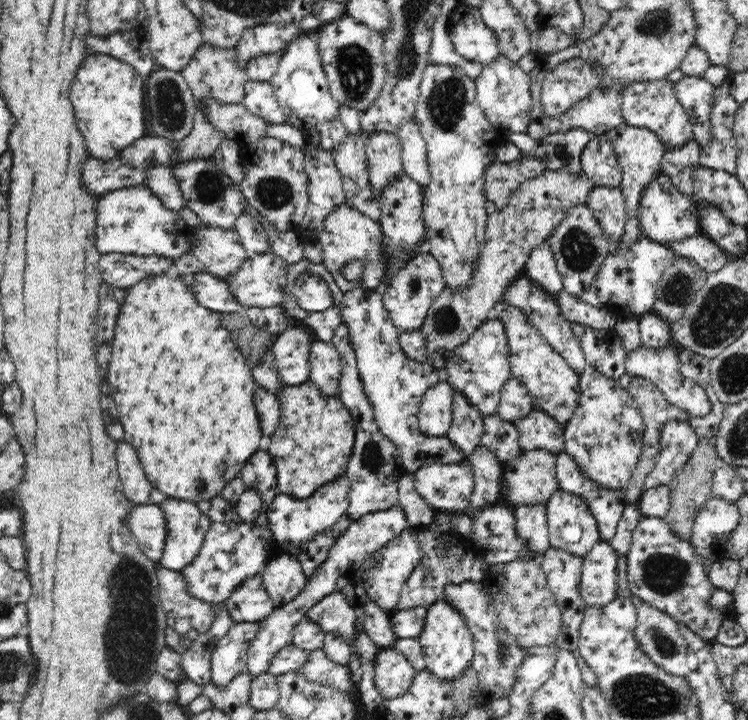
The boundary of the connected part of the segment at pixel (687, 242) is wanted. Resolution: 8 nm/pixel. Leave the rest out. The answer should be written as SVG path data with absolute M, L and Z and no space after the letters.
M701 233L664 246L679 256L688 257L706 273L719 272L731 259L712 239Z

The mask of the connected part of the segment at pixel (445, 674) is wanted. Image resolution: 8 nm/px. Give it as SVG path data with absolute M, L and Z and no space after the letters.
M438 599L427 607L424 628L416 638L422 647L425 669L444 681L451 683L471 665L475 640L464 617L446 599Z

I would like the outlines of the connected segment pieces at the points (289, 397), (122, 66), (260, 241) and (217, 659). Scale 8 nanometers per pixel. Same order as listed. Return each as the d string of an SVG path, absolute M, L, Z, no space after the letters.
M309 380L303 382L299 385L294 385L291 387L283 386L279 389L279 392L276 394L278 402L280 403L280 410L282 410L282 418L280 418L280 424L278 428L272 433L270 440L267 440L265 444L270 442L270 450L267 450L272 457L274 464L277 468L277 487L280 493L287 494L288 496L294 497L296 499L306 499L309 496L312 496L321 486L336 480L336 478L343 476L346 472L347 464L349 463L350 457L353 453L353 448L355 445L355 423L348 411L348 408L344 407L344 403L340 400L338 395L335 396L322 396L322 393L319 391L319 388Z
M91 53L84 59L71 86L70 100L72 100L78 128L86 138L87 150L92 157L104 161L110 160L123 152L124 148L132 146L139 138L148 136L145 83L146 78L136 74L134 67L122 59L104 53Z
M242 214L238 216L234 230L241 238L241 243L247 252L251 255L255 254L270 254L271 242L264 233L264 227L261 222L250 216L250 214Z
M259 622L234 623L226 636L214 643L211 654L211 682L226 686L235 676L247 672L248 647L256 634Z

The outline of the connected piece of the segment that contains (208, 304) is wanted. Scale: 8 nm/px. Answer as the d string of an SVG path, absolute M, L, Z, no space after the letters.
M204 272L197 273L194 277L190 277L190 280L196 301L204 308L218 314L244 313L245 308L231 294L225 280Z

